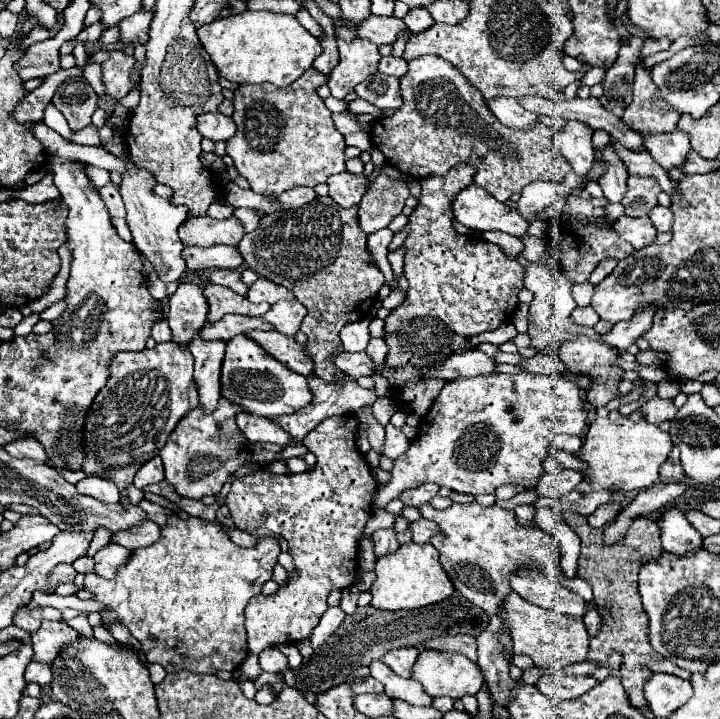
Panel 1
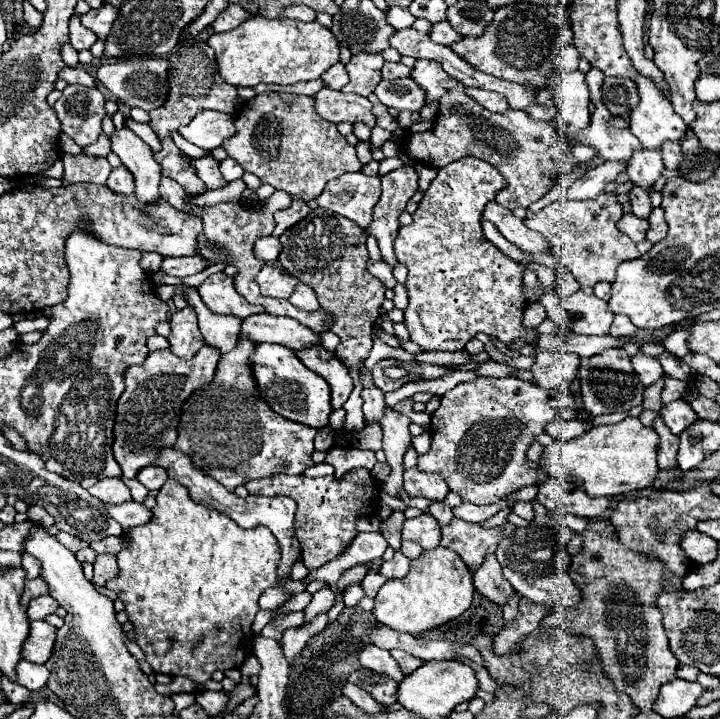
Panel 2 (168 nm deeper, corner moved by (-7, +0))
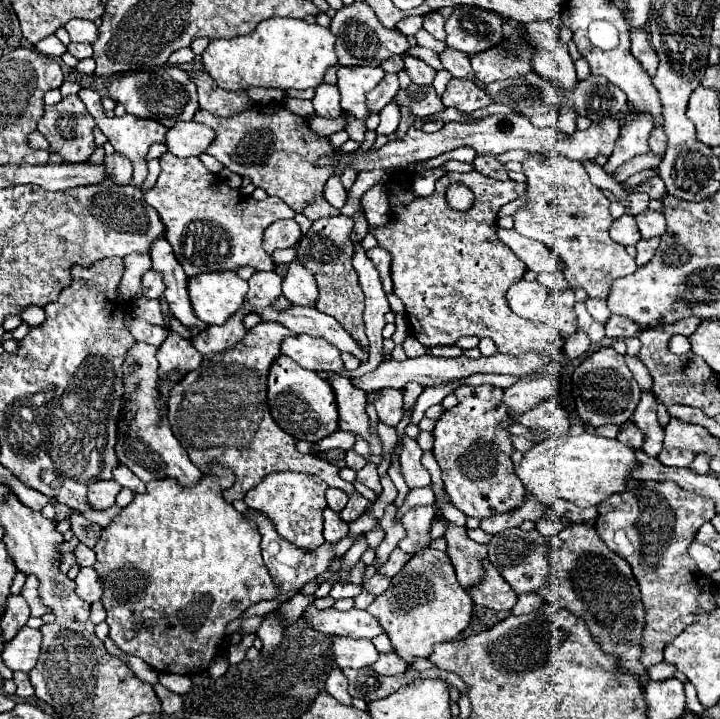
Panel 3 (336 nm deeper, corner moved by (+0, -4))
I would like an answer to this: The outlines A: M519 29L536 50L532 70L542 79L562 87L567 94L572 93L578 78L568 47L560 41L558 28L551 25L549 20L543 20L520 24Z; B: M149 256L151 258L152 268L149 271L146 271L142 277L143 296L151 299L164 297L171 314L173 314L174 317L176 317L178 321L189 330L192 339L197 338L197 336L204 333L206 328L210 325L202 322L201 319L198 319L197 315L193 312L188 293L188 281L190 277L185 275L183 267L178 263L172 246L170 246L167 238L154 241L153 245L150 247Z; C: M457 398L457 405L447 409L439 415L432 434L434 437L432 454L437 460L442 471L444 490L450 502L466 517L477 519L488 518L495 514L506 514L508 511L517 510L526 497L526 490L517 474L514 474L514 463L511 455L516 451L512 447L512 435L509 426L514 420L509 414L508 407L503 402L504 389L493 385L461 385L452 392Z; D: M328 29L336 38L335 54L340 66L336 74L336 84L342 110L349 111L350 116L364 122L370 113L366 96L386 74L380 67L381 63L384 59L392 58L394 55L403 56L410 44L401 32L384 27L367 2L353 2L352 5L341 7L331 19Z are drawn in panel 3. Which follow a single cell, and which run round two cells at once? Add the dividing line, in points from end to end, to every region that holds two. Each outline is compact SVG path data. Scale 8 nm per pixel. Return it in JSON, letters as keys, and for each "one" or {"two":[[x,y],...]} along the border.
{"A":"one","B":{"two":[[151,268],[161,275],[165,286],[164,296]]},"C":"one","D":{"two":[[340,66],[360,65],[379,66]]}}

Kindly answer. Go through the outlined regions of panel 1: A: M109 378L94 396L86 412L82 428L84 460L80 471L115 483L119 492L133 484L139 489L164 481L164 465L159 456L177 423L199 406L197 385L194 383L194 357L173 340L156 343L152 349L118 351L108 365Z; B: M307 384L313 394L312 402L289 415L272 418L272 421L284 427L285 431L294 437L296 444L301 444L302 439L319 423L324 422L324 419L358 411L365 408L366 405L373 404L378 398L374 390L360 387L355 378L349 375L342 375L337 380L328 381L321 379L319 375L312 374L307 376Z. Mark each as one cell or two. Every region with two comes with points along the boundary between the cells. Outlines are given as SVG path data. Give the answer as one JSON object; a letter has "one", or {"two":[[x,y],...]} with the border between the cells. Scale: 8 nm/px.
{"A":{"two":[[158,454],[155,454],[136,471],[133,475],[133,483]]},"B":"one"}

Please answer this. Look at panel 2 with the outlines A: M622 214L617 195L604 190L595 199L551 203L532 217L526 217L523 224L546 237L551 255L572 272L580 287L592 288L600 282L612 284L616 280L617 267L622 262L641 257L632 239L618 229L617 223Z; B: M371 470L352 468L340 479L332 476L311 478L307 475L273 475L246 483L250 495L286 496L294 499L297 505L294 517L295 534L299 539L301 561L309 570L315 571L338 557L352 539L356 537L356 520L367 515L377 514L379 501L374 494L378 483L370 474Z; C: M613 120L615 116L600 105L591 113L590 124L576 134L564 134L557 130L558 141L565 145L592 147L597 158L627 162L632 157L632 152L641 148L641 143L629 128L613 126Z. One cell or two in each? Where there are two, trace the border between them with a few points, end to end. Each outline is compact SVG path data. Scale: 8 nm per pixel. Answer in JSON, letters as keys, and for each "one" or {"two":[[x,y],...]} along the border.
{"A":"one","B":"one","C":"one"}

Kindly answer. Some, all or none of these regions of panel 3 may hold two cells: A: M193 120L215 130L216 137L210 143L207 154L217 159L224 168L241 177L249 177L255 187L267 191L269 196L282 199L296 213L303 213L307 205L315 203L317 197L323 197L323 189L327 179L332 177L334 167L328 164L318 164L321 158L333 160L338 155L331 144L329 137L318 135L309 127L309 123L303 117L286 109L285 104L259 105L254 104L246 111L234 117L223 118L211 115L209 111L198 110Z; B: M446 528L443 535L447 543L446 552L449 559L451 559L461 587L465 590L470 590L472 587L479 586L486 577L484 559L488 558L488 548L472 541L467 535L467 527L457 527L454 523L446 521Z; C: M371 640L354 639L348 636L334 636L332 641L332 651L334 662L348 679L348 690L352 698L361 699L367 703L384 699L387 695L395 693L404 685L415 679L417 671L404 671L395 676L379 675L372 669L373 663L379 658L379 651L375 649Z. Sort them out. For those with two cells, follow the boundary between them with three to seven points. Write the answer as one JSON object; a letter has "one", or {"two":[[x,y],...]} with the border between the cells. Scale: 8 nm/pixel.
{"A":"one","B":"one","C":{"two":[[371,667],[348,667],[342,670]]}}

